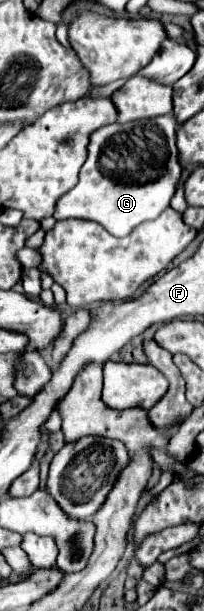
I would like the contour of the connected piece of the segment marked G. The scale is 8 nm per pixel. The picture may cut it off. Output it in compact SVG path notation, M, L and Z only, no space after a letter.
M173 115L133 123L105 125L91 135L89 157L79 171L79 183L55 205L55 219L95 221L115 237L125 237L143 221L157 219L177 191L183 167L173 147L177 121Z

